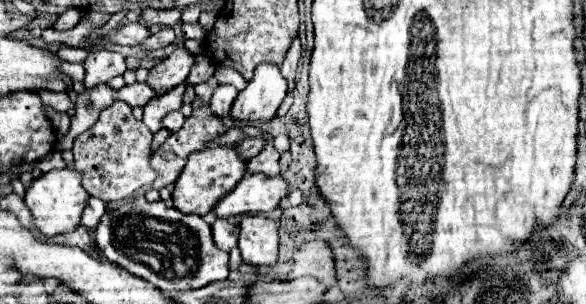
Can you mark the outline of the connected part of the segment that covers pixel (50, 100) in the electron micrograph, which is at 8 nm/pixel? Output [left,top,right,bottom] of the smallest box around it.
[39,90,73,112]

